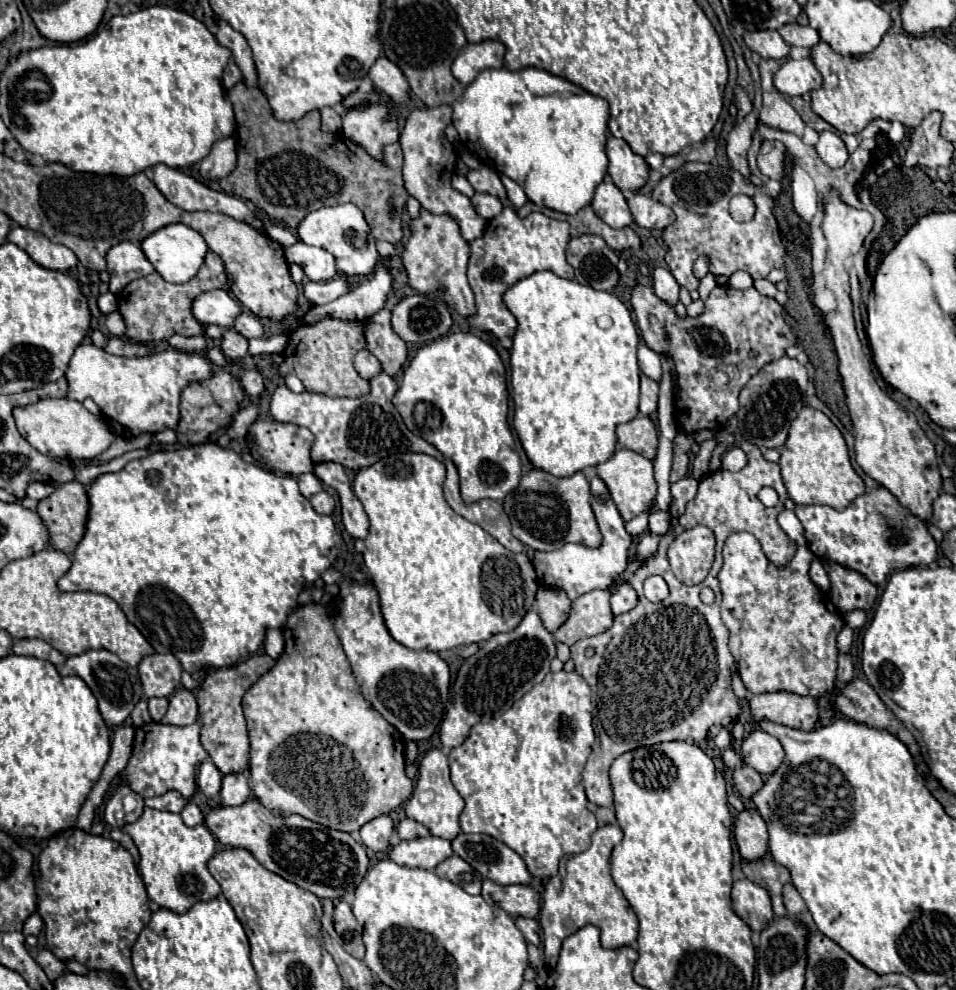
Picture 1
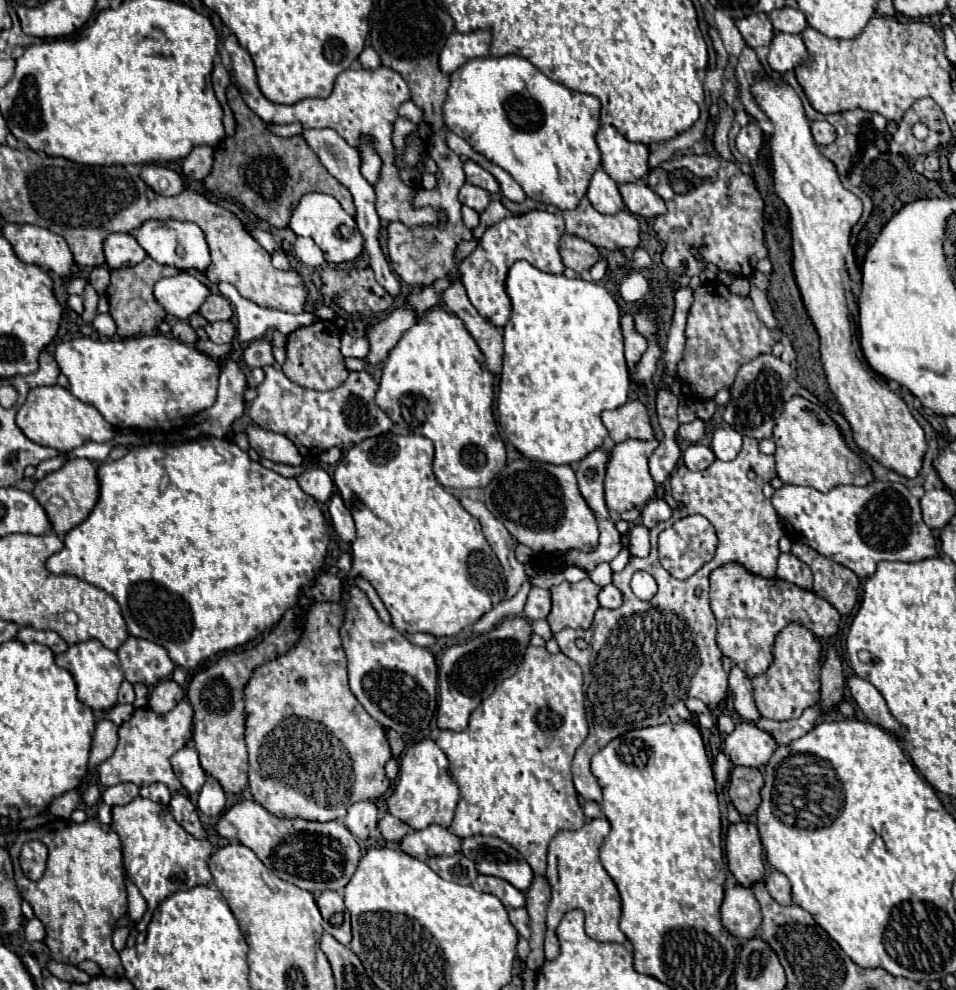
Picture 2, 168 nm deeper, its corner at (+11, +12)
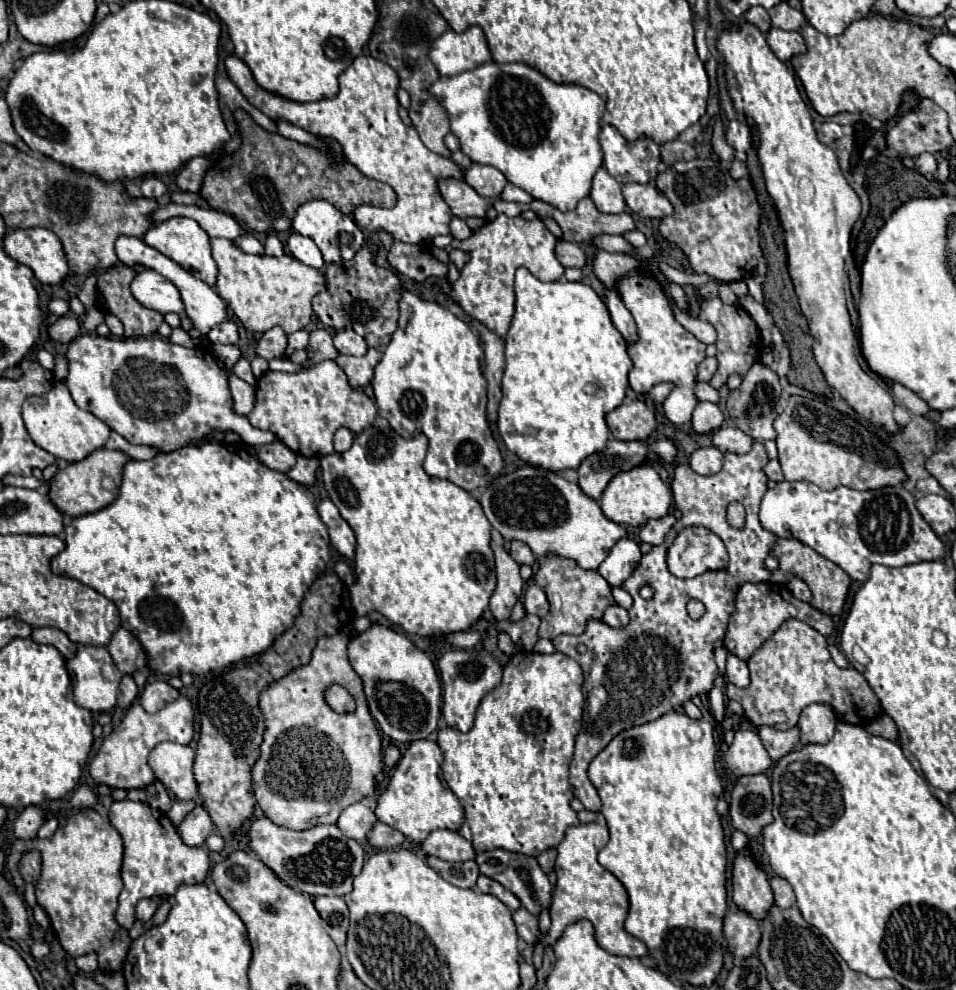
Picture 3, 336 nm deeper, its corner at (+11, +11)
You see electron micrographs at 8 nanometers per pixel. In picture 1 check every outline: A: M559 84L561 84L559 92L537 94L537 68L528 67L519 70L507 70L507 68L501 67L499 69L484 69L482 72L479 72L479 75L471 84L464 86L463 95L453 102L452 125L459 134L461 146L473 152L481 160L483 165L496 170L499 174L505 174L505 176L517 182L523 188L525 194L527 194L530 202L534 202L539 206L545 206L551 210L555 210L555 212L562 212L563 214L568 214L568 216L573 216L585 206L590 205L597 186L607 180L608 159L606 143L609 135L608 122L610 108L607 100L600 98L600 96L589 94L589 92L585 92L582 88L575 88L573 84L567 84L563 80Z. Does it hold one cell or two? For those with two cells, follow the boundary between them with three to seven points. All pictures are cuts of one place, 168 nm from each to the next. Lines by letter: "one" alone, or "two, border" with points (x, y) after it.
A: one

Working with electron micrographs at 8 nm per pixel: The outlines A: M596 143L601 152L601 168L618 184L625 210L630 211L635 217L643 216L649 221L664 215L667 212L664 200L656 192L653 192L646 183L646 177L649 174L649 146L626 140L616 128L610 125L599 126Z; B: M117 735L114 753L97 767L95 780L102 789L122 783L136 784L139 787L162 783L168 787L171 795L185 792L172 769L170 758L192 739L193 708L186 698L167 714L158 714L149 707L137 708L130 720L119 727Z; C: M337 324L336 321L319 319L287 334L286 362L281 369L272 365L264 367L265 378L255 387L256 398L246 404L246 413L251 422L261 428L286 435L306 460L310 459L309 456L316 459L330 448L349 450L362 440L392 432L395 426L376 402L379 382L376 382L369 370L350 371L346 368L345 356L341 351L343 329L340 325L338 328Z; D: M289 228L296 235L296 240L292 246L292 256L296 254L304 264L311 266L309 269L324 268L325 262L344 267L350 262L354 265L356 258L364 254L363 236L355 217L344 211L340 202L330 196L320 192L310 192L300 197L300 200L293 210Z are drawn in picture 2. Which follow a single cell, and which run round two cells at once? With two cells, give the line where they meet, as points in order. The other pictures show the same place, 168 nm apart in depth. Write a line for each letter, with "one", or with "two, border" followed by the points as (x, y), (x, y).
A: two, border (645, 180), (631, 181), (618, 184)
B: one
C: two, border (281, 368), (281, 371), (295, 383), (319, 390), (335, 388), (346, 379), (351, 371)
D: two, border (297, 237), (305, 236), (310, 238), (323, 253), (325, 261)

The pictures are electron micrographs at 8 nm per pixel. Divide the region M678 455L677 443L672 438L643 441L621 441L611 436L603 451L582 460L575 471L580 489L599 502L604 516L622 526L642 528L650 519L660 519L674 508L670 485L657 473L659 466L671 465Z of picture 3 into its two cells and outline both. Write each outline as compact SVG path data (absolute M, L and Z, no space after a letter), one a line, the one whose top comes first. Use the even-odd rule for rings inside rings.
M611 436L603 451L593 453L582 460L580 467L575 471L575 477L580 489L584 491L585 495L592 497L597 501L600 500L602 492L606 489L610 480L618 473L630 471L638 466L650 464L653 467L671 465L676 461L678 455L677 443L672 438L661 438L658 440L649 439L643 441L621 441Z
M645 464L613 477L598 501L604 516L622 526L639 529L650 519L660 519L672 513L674 508L672 490L670 485L660 478L657 470L658 467Z

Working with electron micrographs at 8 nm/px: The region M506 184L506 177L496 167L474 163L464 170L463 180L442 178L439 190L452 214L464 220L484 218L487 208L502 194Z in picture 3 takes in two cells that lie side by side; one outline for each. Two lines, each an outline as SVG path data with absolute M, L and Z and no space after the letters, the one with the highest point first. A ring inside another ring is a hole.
M472 164L470 169L464 170L463 180L471 185L476 193L492 202L497 199L507 184L506 177L496 167L491 165Z
M442 178L439 182L439 190L452 214L463 220L470 217L484 218L491 204L464 180Z

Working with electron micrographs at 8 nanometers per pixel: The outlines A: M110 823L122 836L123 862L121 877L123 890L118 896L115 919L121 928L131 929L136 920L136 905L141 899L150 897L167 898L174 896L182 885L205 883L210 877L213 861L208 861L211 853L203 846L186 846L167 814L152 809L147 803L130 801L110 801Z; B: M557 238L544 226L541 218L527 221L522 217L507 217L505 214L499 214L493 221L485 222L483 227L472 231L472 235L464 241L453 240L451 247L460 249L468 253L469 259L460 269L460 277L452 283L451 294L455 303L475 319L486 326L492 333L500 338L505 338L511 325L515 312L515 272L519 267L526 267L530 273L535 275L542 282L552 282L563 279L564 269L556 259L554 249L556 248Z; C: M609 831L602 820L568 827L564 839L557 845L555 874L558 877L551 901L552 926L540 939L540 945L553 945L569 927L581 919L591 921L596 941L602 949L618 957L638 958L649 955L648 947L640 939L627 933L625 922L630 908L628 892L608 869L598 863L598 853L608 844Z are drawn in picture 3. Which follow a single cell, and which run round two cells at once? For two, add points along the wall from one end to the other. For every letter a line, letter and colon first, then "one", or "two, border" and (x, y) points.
A: one
B: one
C: one

